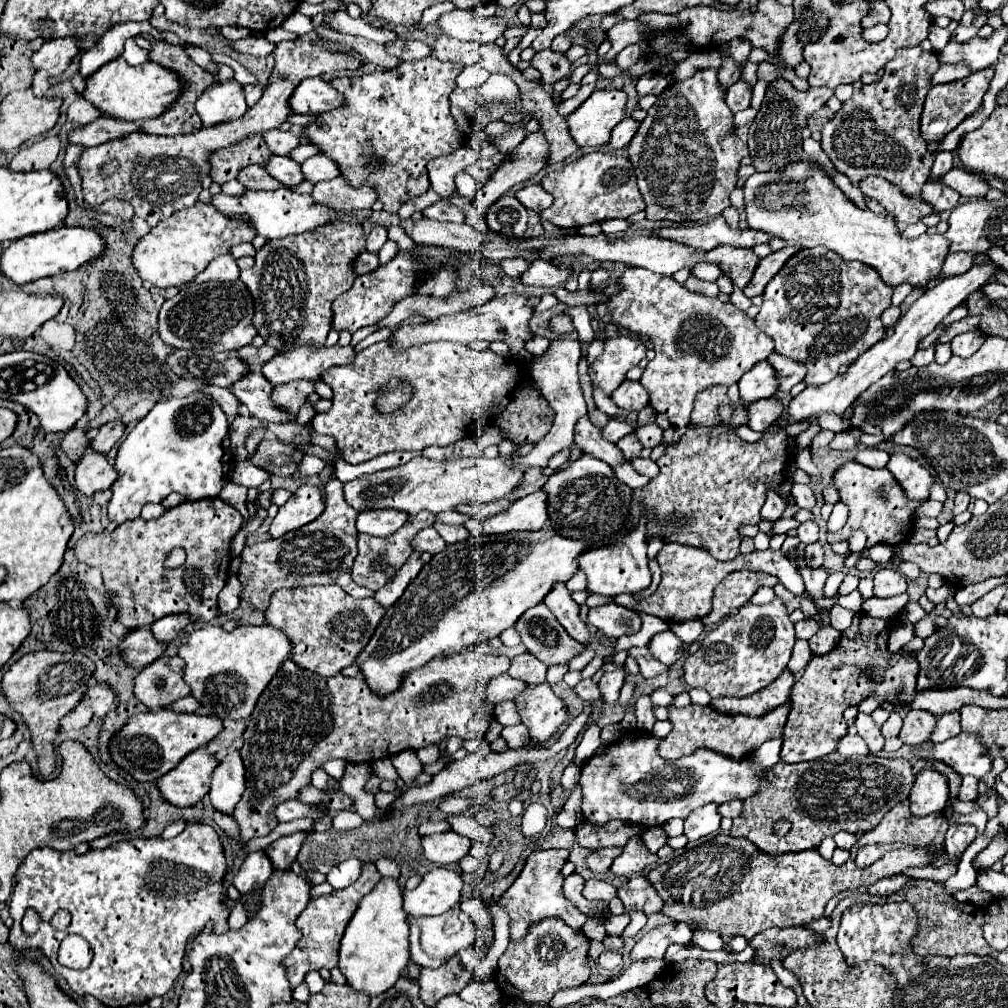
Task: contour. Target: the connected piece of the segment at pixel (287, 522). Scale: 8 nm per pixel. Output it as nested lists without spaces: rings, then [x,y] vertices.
[[[300,485],[292,497],[280,507],[276,519],[270,525],[272,537],[282,537],[288,531],[300,529],[302,525],[314,521],[324,511],[322,493],[316,485]]]

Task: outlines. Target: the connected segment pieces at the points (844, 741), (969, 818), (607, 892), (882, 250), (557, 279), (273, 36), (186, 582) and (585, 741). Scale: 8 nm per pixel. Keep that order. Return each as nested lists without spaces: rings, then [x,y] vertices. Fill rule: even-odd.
[[[857,734],[846,735],[838,742],[836,752],[844,756],[867,755],[870,753],[865,741]],[[850,739],[850,741],[848,741]],[[864,745],[864,747],[862,747]]]
[[[976,809],[974,813],[968,813],[968,815],[962,815],[955,813],[951,822],[954,824],[962,823],[962,824],[972,824],[978,827],[978,833],[984,833],[984,827],[988,823],[988,817],[986,817],[986,813],[982,811],[982,809]]]
[[[586,879],[584,881],[584,889],[582,895],[586,899],[602,899],[602,901],[610,901],[616,897],[616,887],[608,881],[598,881],[598,879]]]
[[[800,159],[796,163],[790,163],[782,171],[768,171],[768,173],[754,173],[752,177],[746,179],[744,183],[744,211],[748,219],[748,227],[768,231],[774,237],[784,239],[786,243],[796,243],[796,247],[818,247],[824,245],[830,251],[838,253],[846,261],[860,261],[870,265],[872,269],[878,271],[884,283],[896,287],[902,285],[904,281],[910,283],[912,287],[926,287],[930,279],[938,279],[944,259],[948,255],[950,243],[944,235],[920,235],[918,239],[904,239],[896,219],[890,211],[882,215],[874,215],[870,209],[860,209],[856,207],[836,185],[834,181],[826,175],[826,171],[810,161],[810,159]]]
[[[534,261],[530,263],[530,269],[520,277],[520,281],[524,285],[540,285],[540,287],[558,287],[564,281],[568,281],[572,277],[572,269],[560,267],[560,265],[552,265],[550,261]]]
[[[274,27],[274,29],[270,29],[270,31],[266,33],[266,37],[268,37],[270,41],[274,41],[274,43],[280,43],[280,41],[284,41],[284,39],[298,39],[300,35],[298,35],[298,33],[290,33],[290,31],[282,29],[282,27]]]
[[[200,499],[200,501],[184,501],[168,511],[164,511],[162,517],[154,521],[134,519],[128,523],[122,523],[112,533],[86,533],[80,537],[74,545],[74,555],[78,561],[88,563],[90,567],[96,567],[102,571],[106,591],[110,591],[112,605],[118,611],[118,619],[126,623],[126,629],[138,629],[144,625],[152,625],[156,619],[162,619],[164,615],[172,613],[190,613],[196,615],[200,621],[212,621],[218,611],[216,597],[222,589],[222,585],[228,579],[228,567],[230,567],[230,541],[238,533],[238,527],[242,525],[242,515],[232,505],[224,503],[222,499]],[[182,547],[186,549],[186,565],[176,569],[166,569],[164,559],[166,555]]]
[[[590,723],[588,725],[580,744],[575,750],[574,761],[578,766],[582,766],[586,761],[588,761],[600,747],[602,743],[600,733],[601,729],[595,723]]]

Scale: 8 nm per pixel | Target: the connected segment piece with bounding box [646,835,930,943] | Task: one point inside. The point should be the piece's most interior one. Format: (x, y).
(727, 885)

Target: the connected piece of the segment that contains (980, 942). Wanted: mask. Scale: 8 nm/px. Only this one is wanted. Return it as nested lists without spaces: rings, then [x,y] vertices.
[[[912,879],[906,883],[898,893],[888,895],[886,899],[892,901],[912,901],[918,913],[920,931],[914,937],[914,953],[920,957],[926,955],[942,955],[942,957],[954,957],[964,953],[974,955],[990,955],[996,959],[996,949],[992,949],[982,935],[984,925],[984,911],[972,903],[960,903],[952,895],[944,891],[944,885],[936,881],[924,881],[924,879]]]

